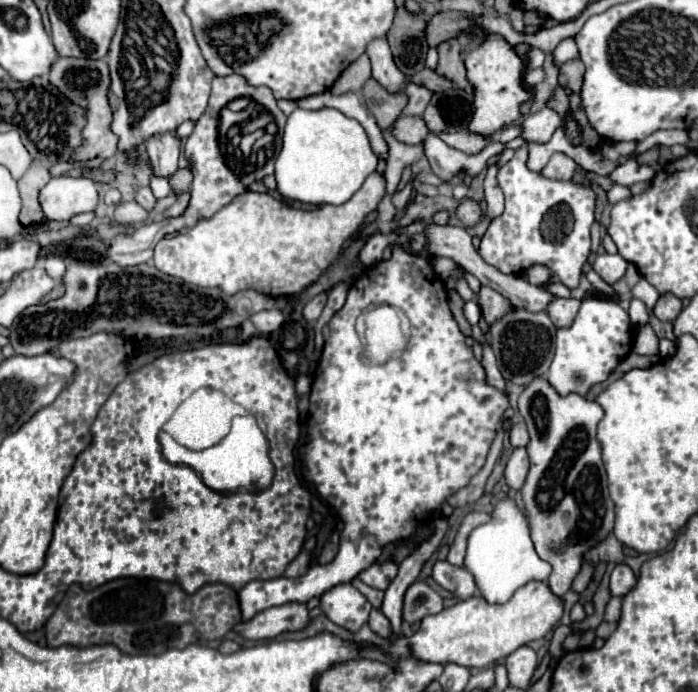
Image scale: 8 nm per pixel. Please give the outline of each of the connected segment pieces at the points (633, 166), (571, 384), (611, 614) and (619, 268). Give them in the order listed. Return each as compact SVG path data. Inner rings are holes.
M628 160L626 164L618 166L610 174L612 182L622 184L622 186L632 186L636 182L650 182L654 178L654 168L650 166L640 166L638 160Z
M584 298L576 320L568 328L556 330L556 354L546 374L546 380L560 396L580 394L586 396L594 384L606 382L618 362L630 352L634 328L628 312L612 300Z
M612 596L610 602L606 604L604 620L606 622L618 622L618 618L620 618L620 606L622 606L622 598L620 596Z
M600 254L600 256L596 256L592 268L594 268L608 284L614 284L614 282L618 282L618 280L624 276L624 272L626 272L626 268L628 268L628 262L626 262L620 254L616 254L616 256L612 256L612 254Z

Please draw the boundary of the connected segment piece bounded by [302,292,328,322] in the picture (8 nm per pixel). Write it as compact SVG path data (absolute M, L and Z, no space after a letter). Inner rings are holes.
M322 292L322 294L314 296L310 302L306 302L302 312L305 320L308 320L308 322L314 322L318 319L320 312L322 312L322 308L324 308L324 304L326 304L326 296L328 296L328 294Z

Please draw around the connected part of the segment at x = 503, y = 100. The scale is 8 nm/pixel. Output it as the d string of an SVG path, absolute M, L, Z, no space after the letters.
M486 34L476 48L464 60L468 70L468 80L474 84L474 118L470 122L472 132L480 134L494 134L520 118L520 104L530 98L530 92L522 86L524 76L524 62L514 52L514 48L498 34Z

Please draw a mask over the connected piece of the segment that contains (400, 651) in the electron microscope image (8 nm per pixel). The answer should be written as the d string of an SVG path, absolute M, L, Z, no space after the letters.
M532 580L504 604L488 604L482 596L472 596L464 602L444 608L440 614L424 616L418 632L412 636L398 636L390 642L388 654L394 660L412 656L422 662L454 662L468 668L484 668L500 658L510 656L516 648L544 638L550 630L554 630L562 614L564 600L556 596L546 582Z

